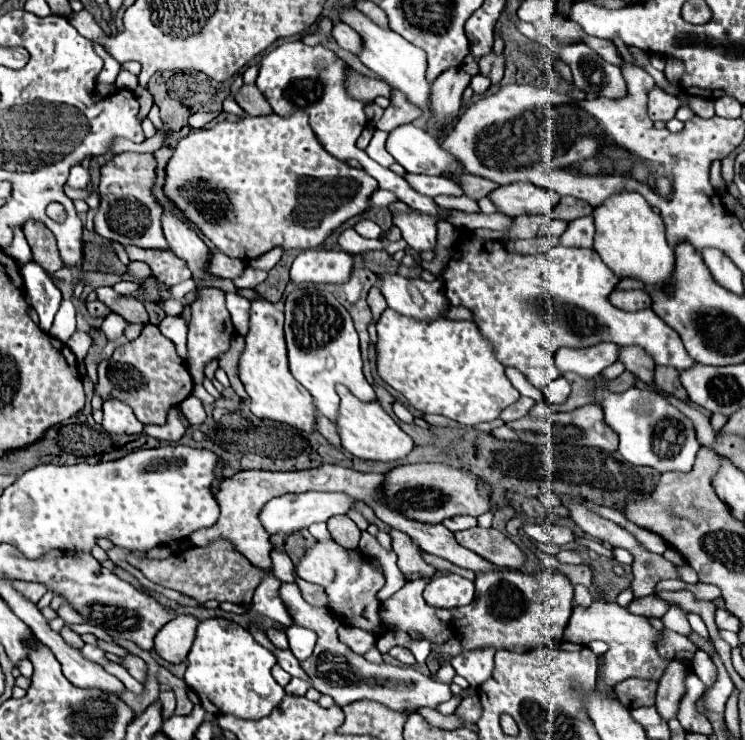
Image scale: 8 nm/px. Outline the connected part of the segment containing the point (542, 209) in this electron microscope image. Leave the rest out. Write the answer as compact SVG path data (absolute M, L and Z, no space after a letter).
M508 184L508 186L498 186L488 194L488 198L494 202L496 210L502 214L508 214L512 218L520 214L544 214L548 216L552 208L558 204L560 196L554 194L552 190L536 188L532 184Z

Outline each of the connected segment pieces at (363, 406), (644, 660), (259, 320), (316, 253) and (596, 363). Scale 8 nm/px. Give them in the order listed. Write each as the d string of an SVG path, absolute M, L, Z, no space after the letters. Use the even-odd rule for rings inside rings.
M346 386L336 388L340 396L340 416L336 420L342 446L356 458L394 462L406 458L414 450L414 440L382 410L378 402L360 402Z
M596 600L588 608L574 606L568 626L564 630L564 640L572 640L576 644L588 644L592 640L602 640L610 648L604 654L604 670L602 678L608 686L616 686L618 682L636 676L642 680L660 680L666 666L670 664L668 658L658 654L658 644L662 640L662 632L658 632L646 616L630 614L618 602L604 602Z
M254 300L250 308L250 332L246 334L246 348L240 356L240 380L250 396L250 410L264 420L278 420L312 434L316 430L314 400L304 386L290 374L284 342L284 312L274 308L268 300Z
M310 248L296 256L290 268L290 282L304 284L344 284L350 280L354 256L342 250Z
M600 342L596 346L572 350L572 348L560 348L556 352L556 368L560 374L574 372L582 378L592 378L600 374L606 366L616 362L618 358L618 346L612 342Z

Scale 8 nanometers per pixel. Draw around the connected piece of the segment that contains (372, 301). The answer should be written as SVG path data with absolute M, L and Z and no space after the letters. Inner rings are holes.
M372 286L372 290L368 292L368 304L370 304L370 310L374 314L374 320L378 320L380 314L386 310L386 302L384 302L384 296L380 294L378 286Z

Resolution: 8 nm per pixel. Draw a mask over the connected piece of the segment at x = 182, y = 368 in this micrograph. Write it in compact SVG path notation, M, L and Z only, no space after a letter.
M144 326L142 334L134 342L126 342L118 348L106 362L98 364L96 394L102 400L120 398L134 410L142 424L166 424L170 408L186 400L194 386L184 360L176 352L176 344L166 338L158 326Z

